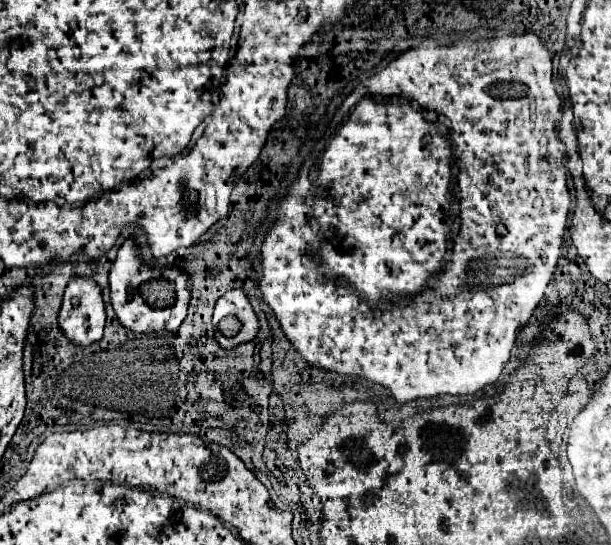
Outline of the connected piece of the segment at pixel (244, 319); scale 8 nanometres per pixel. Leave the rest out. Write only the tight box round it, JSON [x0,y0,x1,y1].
[212,290,258,350]

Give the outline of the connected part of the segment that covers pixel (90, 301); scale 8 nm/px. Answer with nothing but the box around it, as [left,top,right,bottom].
[58,278,104,346]

